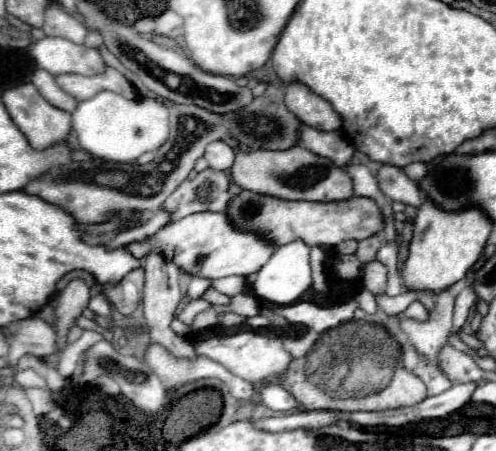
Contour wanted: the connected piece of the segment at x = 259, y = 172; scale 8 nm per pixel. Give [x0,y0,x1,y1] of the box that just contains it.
[229,145,353,201]

